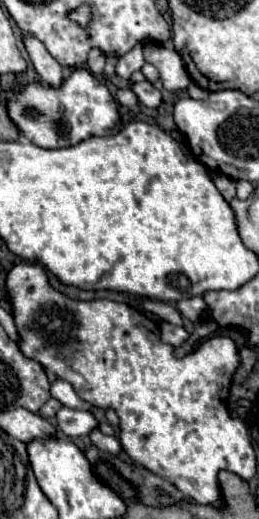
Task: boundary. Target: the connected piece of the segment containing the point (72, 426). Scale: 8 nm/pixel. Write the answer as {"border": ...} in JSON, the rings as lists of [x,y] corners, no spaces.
{"border":[[[62,408],[58,412],[58,430],[70,438],[76,436],[88,436],[92,430],[98,428],[98,420],[92,412],[86,410],[72,410],[72,408]]]}

